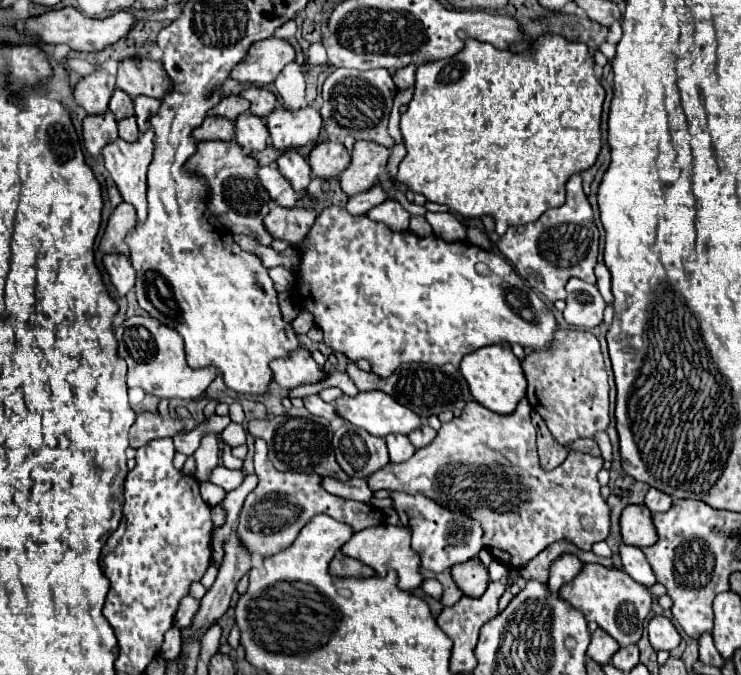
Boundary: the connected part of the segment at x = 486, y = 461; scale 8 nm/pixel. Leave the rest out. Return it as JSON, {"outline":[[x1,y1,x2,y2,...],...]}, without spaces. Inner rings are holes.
{"outline":[[523,397,513,415,497,415,477,401,469,401,461,415,449,423,443,423,431,445,417,449,415,455,403,463,389,463,381,471,367,477,373,491,393,489,403,493,421,493,449,511,459,511,479,521,483,527,483,543,503,565,523,569,539,551,559,539,575,543,579,549,589,551,595,541,603,541,609,535,609,507,601,497,597,473,603,467,603,457,593,457,581,451,571,451,569,457,555,469,541,469,535,427,531,423,531,405]]}

